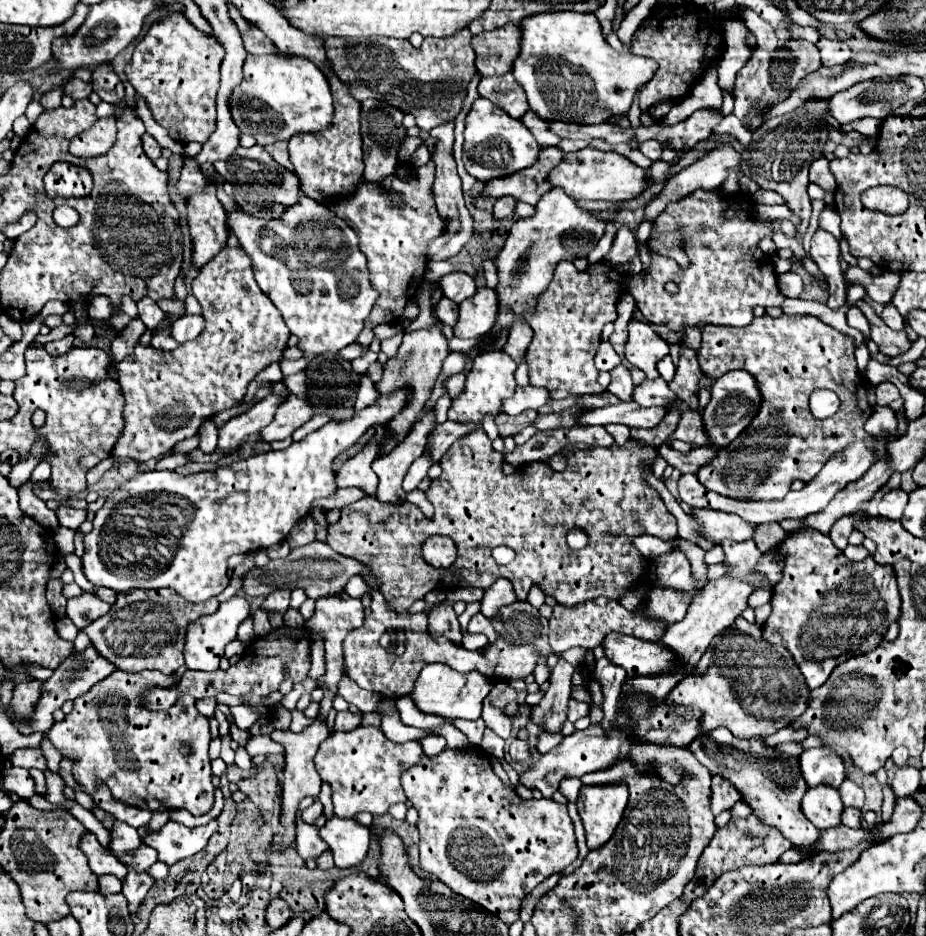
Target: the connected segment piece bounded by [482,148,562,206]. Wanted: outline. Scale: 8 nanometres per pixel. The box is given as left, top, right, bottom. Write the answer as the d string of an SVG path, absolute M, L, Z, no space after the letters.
M542 148L538 154L538 160L526 168L526 170L518 170L510 176L504 178L492 178L484 184L484 198L504 198L504 196L512 196L520 202L526 204L536 204L540 200L542 194L546 194L550 190L548 182L544 182L544 178L548 176L548 172L556 166L556 162L560 162L562 152L558 148Z

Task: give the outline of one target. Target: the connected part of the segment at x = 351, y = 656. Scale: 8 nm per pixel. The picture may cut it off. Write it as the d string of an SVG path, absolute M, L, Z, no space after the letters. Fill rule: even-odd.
M353 576L345 587L345 592L353 598L361 598L366 592L372 595L371 614L366 618L364 626L352 630L344 642L344 658L346 658L346 676L354 680L360 688L376 692L384 698L400 698L410 694L416 676L420 670L430 662L446 664L458 672L480 672L486 678L500 682L500 680L524 680L528 674L534 672L540 658L548 658L552 648L548 644L548 620L540 618L538 610L530 606L526 600L518 600L514 604L502 606L498 614L490 620L498 638L494 644L488 644L482 650L466 650L462 644L450 642L446 636L434 636L428 632L428 614L397 613L390 610L388 603L381 593L371 589L360 576ZM402 630L404 638L404 652L396 654L394 650L386 650L380 646L380 636L390 632L396 634Z

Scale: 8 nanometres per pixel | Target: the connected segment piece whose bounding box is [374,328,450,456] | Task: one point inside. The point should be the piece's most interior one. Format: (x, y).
(418, 364)

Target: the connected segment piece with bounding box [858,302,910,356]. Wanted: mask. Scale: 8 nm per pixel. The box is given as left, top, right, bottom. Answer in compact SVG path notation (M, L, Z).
M860 302L858 306L866 314L866 318L870 322L872 340L878 344L878 348L880 348L882 354L886 354L886 356L900 356L900 354L904 354L904 352L910 350L910 338L908 338L908 334L902 334L902 332L896 332L896 330L888 328L886 322L880 316L876 316L874 310L866 302Z

